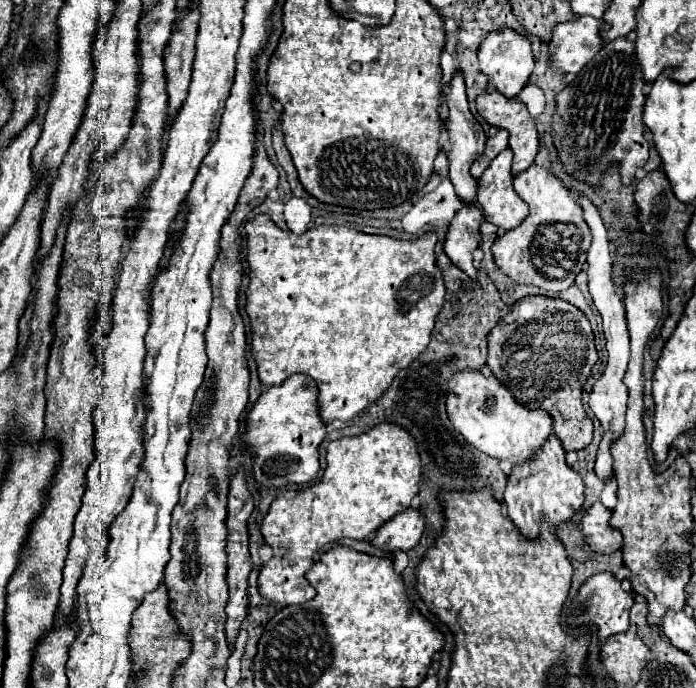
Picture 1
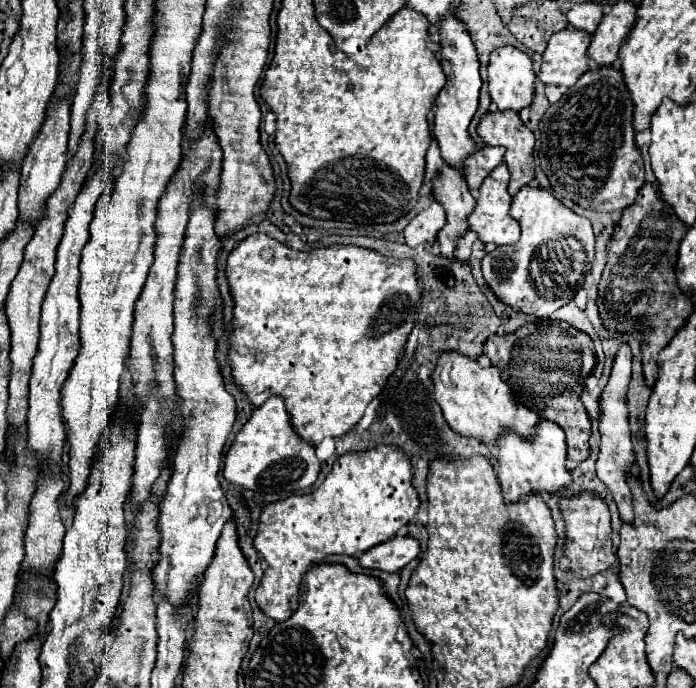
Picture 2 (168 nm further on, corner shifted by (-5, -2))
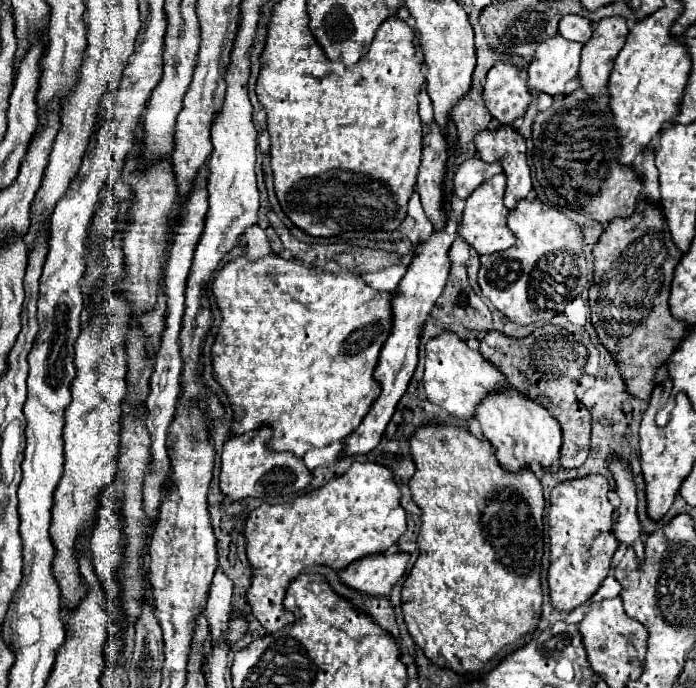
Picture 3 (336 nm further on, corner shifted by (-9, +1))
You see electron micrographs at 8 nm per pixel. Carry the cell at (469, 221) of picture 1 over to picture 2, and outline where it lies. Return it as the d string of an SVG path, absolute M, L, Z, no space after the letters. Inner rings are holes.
M442 165L438 179L432 181L432 197L442 203L446 211L446 225L442 231L438 231L438 243L440 253L448 259L452 259L454 253L454 239L462 237L468 231L466 217L472 213L476 201L468 191L468 185L460 171L454 171L454 167Z

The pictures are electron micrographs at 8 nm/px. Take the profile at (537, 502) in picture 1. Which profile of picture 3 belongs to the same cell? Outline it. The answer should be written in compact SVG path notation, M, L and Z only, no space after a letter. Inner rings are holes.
M508 386L494 396L488 396L476 412L476 420L480 422L484 436L496 450L496 458L500 466L508 472L520 472L530 468L530 462L538 462L542 468L558 468L560 450L562 450L562 428L556 418L546 412L540 404L530 398L524 398L516 388Z

